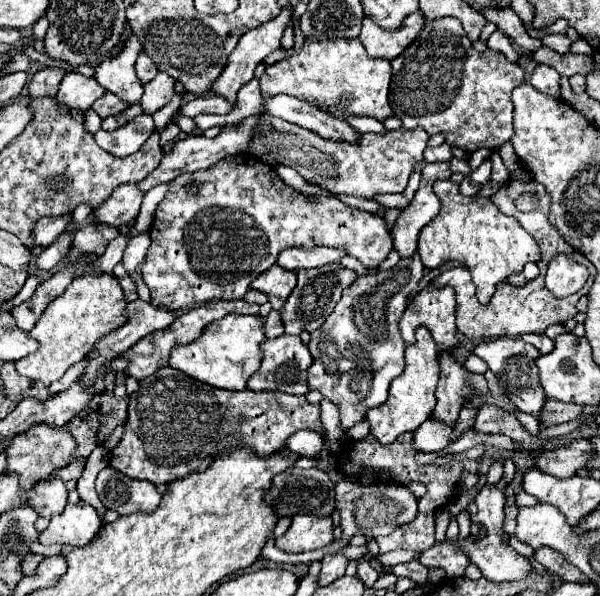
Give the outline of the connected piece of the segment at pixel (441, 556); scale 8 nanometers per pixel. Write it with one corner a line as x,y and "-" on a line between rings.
444,541
440,545
434,545
432,549
426,549
420,555
420,563
426,567
440,567
448,573
450,579
456,579
464,575
468,567
468,557
456,549
456,541
454,543

